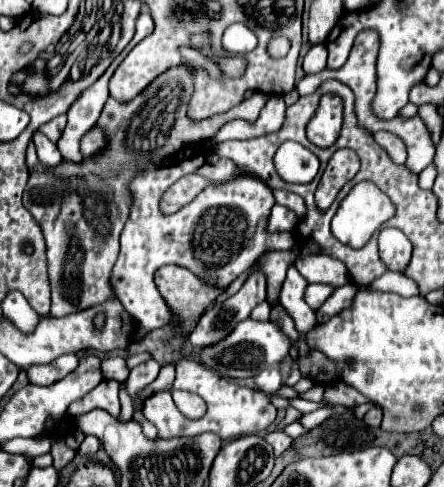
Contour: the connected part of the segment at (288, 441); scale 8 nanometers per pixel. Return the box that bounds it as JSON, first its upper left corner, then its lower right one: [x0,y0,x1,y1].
[266,431,292,457]

